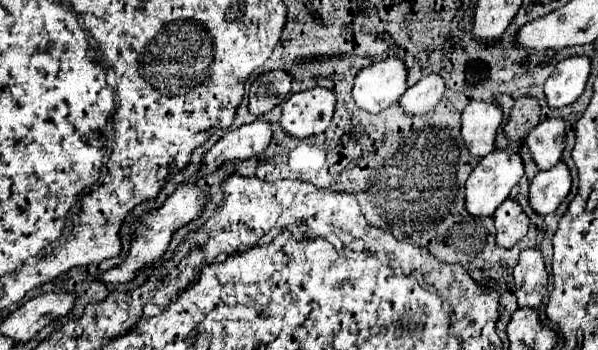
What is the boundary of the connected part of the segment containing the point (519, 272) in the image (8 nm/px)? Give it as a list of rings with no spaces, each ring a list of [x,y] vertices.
[[[530,248],[520,254],[518,264],[514,266],[514,282],[516,282],[518,306],[538,308],[548,286],[548,272],[540,250]]]

